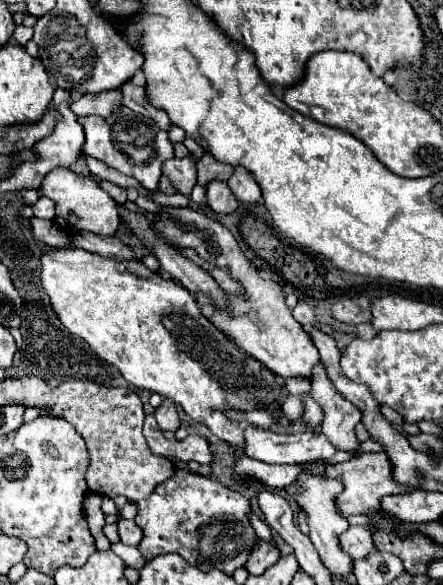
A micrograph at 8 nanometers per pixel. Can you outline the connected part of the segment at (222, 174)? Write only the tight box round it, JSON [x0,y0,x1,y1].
[196,151,232,185]

